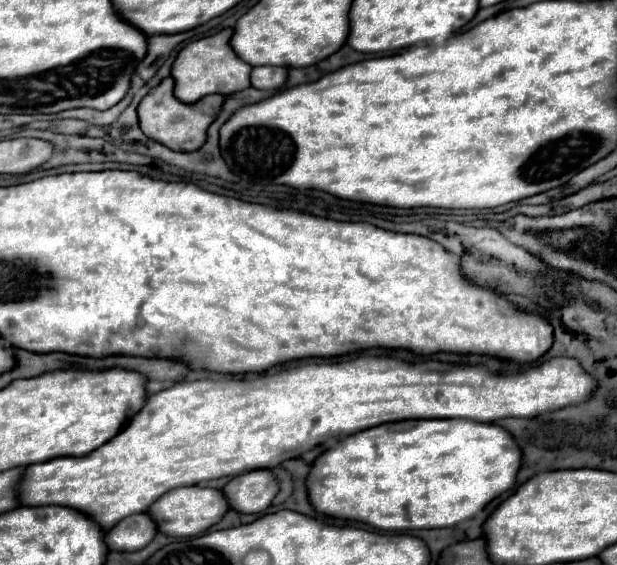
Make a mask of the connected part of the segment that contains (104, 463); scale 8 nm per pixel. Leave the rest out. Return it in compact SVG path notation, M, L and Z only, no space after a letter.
M356 357L349 361L340 361L340 363L308 363L308 365L288 367L284 371L276 371L272 375L262 373L254 379L186 381L186 383L178 383L170 389L164 389L156 395L150 395L144 409L114 439L110 439L106 445L98 447L96 451L82 455L82 457L56 457L56 459L38 463L38 465L30 465L24 473L24 481L20 483L20 499L22 499L22 505L32 505L32 507L36 507L36 505L66 505L72 509L80 509L82 513L86 513L88 517L98 521L104 529L112 529L112 525L116 525L116 521L120 521L132 513L148 511L150 505L154 501L158 501L164 493L168 493L170 489L184 487L184 485L198 485L200 481L220 479L220 477L228 477L228 475L240 475L250 469L274 469L288 459L294 459L294 457L308 453L310 449L326 443L328 439L346 437L346 435L352 435L352 433L358 433L358 431L382 425L382 423L404 421L404 419L452 419L452 417L464 417L464 419L472 419L472 421L492 423L492 421L498 421L504 417L538 417L540 413L564 409L568 405L580 405L580 403L588 401L588 397L592 397L592 393L596 393L596 389L598 389L598 385L596 385L594 377L590 373L584 373L584 367L574 357L552 357L552 359L544 361L540 367L524 369L518 373L492 373L490 369L486 369L482 365L446 365L446 363L432 360L406 363L406 361L400 361L394 357Z

